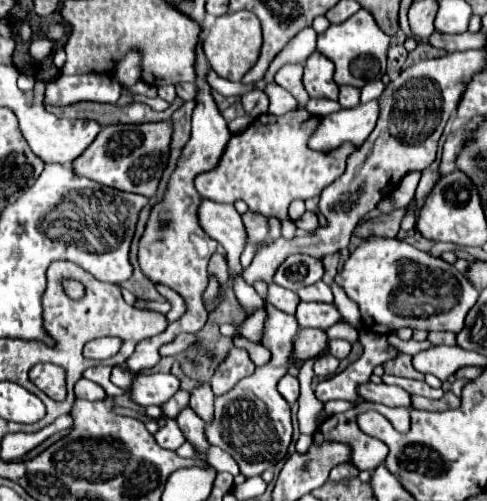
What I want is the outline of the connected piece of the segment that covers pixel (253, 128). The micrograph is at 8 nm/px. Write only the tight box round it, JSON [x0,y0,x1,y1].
[195,65,355,221]

